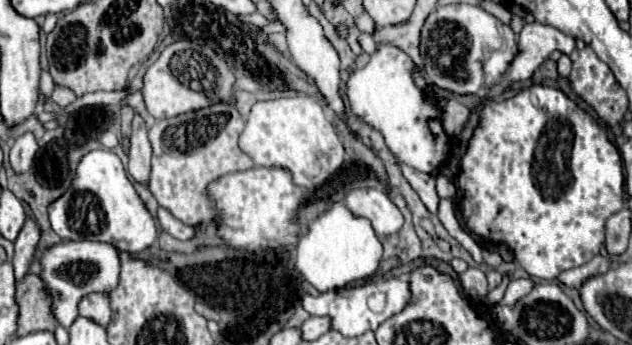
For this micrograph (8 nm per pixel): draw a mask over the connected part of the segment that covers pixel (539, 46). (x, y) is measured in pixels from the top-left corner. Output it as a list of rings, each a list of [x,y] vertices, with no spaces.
[[[537,21],[527,23],[517,37],[517,57],[505,77],[511,77],[511,81],[527,81],[531,79],[531,71],[535,71],[553,51],[569,55],[573,49],[575,39],[559,29]]]

